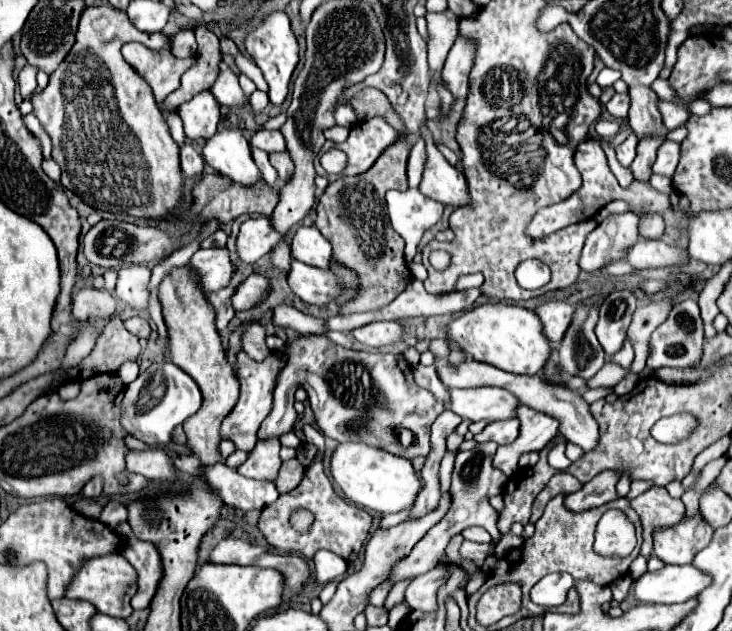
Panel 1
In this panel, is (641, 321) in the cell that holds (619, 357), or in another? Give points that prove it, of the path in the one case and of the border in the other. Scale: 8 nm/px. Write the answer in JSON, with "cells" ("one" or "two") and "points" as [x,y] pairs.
{"cells":"two","points":[[626,370],[632,365],[632,362],[635,358],[635,351],[633,349],[633,346],[631,342],[627,340]]}

